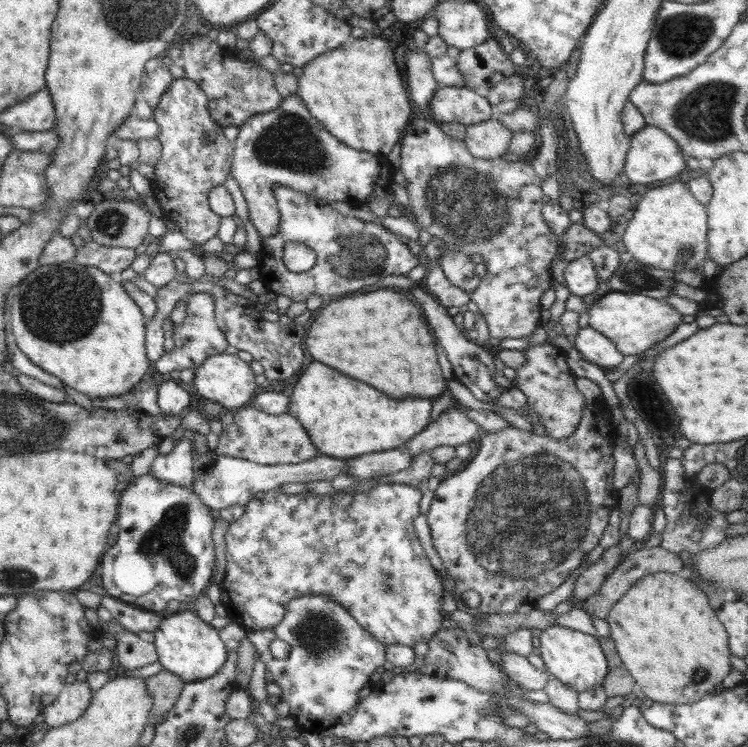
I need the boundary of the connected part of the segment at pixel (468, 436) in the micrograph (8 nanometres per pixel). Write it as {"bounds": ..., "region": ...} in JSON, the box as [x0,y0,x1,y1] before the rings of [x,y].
{"bounds":[403,406,480,456],"region":[[[451,406],[439,418],[431,421],[422,433],[403,443],[412,456],[422,451],[431,451],[440,445],[458,446],[469,444],[480,437],[480,426],[473,422],[464,411]]]}

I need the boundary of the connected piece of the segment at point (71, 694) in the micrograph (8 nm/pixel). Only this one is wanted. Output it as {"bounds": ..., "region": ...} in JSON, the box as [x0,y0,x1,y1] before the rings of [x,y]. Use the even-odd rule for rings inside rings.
{"bounds":[42,678,93,728],"region":[[[70,678],[54,702],[43,708],[42,718],[52,728],[68,724],[82,716],[90,706],[93,693],[87,681]]]}

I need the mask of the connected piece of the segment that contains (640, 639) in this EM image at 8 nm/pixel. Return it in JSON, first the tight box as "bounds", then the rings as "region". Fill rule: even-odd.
{"bounds":[606,572,732,704],"region":[[[656,572],[652,574],[646,574],[642,576],[640,580],[637,580],[627,591],[624,596],[620,597],[610,609],[606,622],[610,625],[610,638],[614,641],[617,653],[622,659],[626,670],[631,674],[635,680],[635,684],[638,684],[642,691],[646,695],[646,699],[653,700],[660,704],[692,704],[696,700],[700,700],[702,696],[714,692],[714,687],[717,684],[722,683],[722,680],[730,674],[732,670],[732,664],[730,662],[730,656],[732,651],[729,647],[729,636],[724,625],[716,618],[716,612],[710,607],[708,598],[702,589],[690,581],[688,578],[680,577],[677,574],[668,572]]]}

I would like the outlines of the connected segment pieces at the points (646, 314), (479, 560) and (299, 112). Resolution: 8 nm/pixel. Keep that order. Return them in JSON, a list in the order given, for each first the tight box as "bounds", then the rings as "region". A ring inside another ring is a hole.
[{"bounds":[588,290,683,356],"region":[[[606,290],[589,305],[588,314],[593,330],[610,339],[616,351],[622,356],[638,355],[656,346],[672,335],[683,323],[682,315],[663,300],[656,300],[637,293],[622,293]]]},{"bounds":[426,402,619,616],"region":[[[602,402],[586,403],[583,408],[583,414],[580,425],[576,431],[568,438],[551,438],[550,436],[538,436],[534,432],[519,430],[512,426],[498,433],[488,433],[484,438],[479,440],[478,453],[463,471],[449,473],[441,478],[438,488],[434,491],[430,509],[426,513],[428,524],[431,528],[431,536],[436,552],[440,555],[443,565],[442,572],[452,582],[454,582],[453,598],[456,606],[472,616],[476,614],[514,614],[520,605],[530,605],[535,608],[540,596],[546,596],[554,592],[560,584],[576,569],[595,546],[600,544],[603,532],[610,518],[610,511],[619,506],[619,491],[614,490],[613,472],[614,460],[612,451],[618,438],[618,432],[612,426],[609,420],[609,407]],[[466,590],[478,592],[481,603],[476,608],[468,607],[462,601],[462,594]]]},{"bounds":[230,93,396,238],"region":[[[296,93],[281,100],[278,108],[252,115],[238,129],[230,173],[237,180],[247,202],[249,220],[261,238],[280,231],[280,212],[274,188],[291,188],[324,204],[364,204],[374,188],[388,189],[396,171],[385,155],[348,148],[308,111]]]}]

